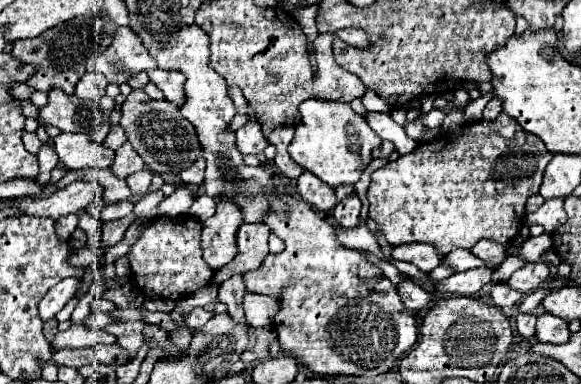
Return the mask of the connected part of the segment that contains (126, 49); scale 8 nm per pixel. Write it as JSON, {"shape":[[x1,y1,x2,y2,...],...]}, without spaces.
{"shape":[[121,26,115,32,113,44,87,60,87,70,103,72,111,84,125,84,129,76,153,68,157,68,157,62,129,26]]}

